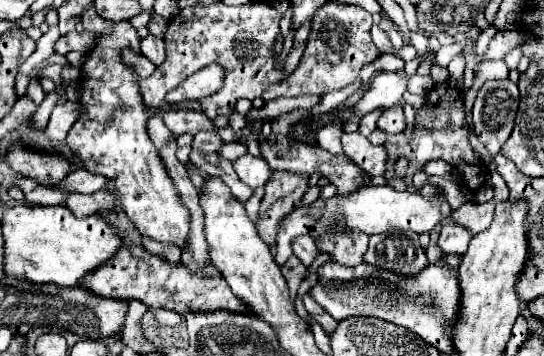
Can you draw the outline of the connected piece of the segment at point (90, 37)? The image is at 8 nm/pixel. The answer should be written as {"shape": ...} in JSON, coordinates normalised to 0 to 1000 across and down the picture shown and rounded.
{"shape":[[[129,90],[121,101],[110,101],[103,118],[103,152],[125,152],[132,140],[162,152],[169,140],[169,124],[176,118],[176,90]]]}

